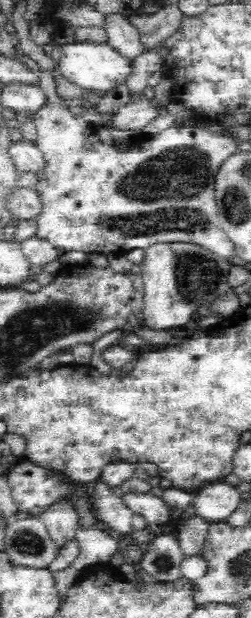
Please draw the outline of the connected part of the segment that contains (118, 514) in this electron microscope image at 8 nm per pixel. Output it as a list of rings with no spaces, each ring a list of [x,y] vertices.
[[[101,480],[94,486],[95,504],[92,507],[98,519],[108,525],[110,531],[119,537],[128,537],[134,530],[132,528],[133,512],[124,506],[120,495],[110,492],[110,488]]]

